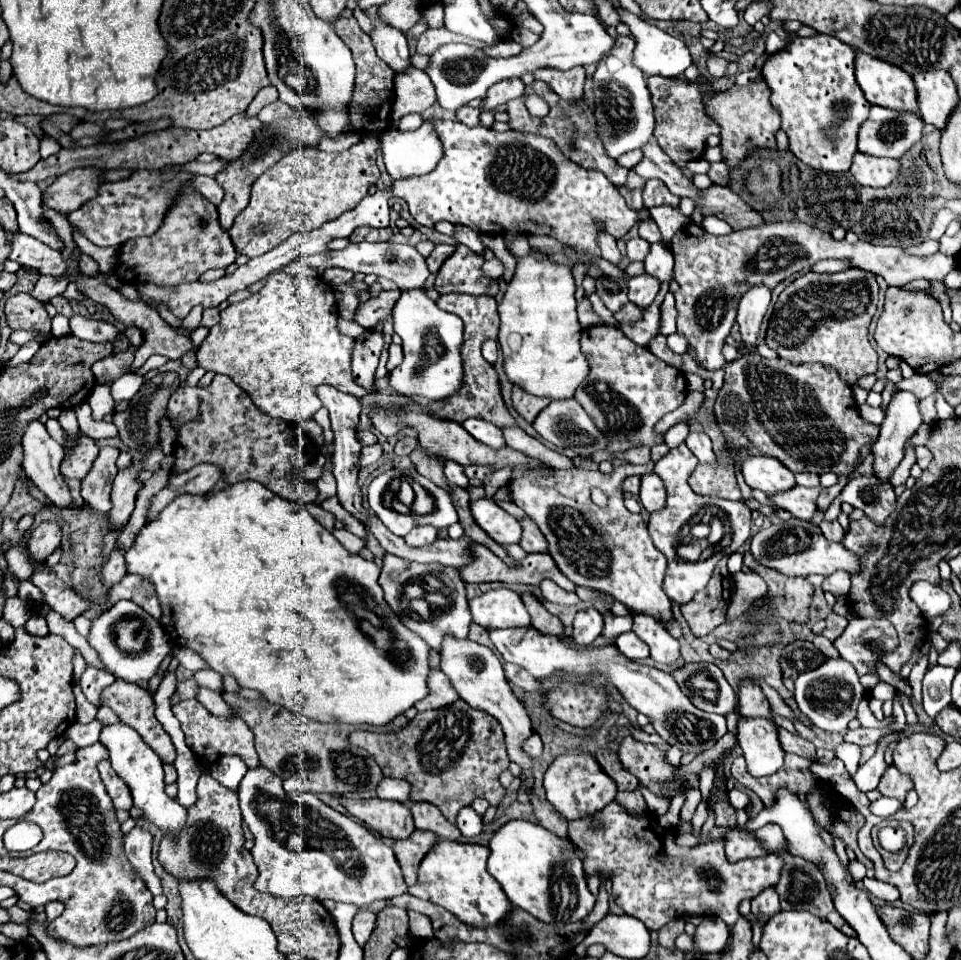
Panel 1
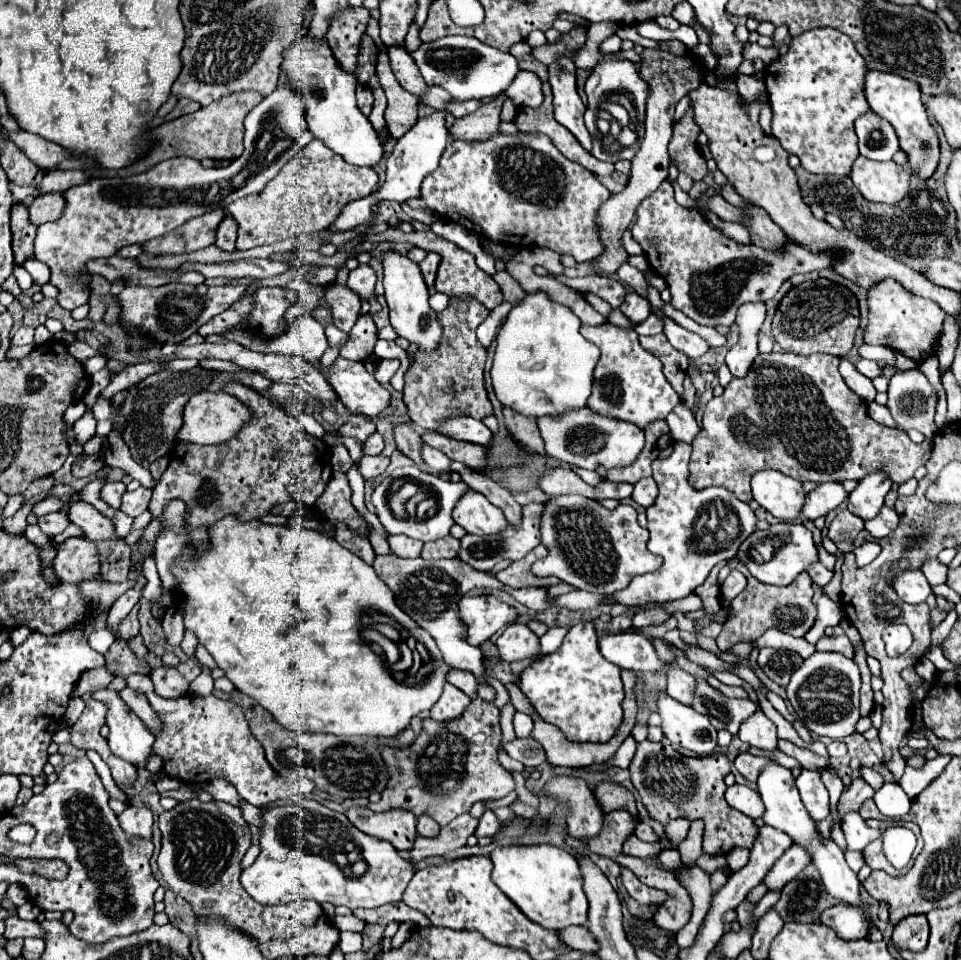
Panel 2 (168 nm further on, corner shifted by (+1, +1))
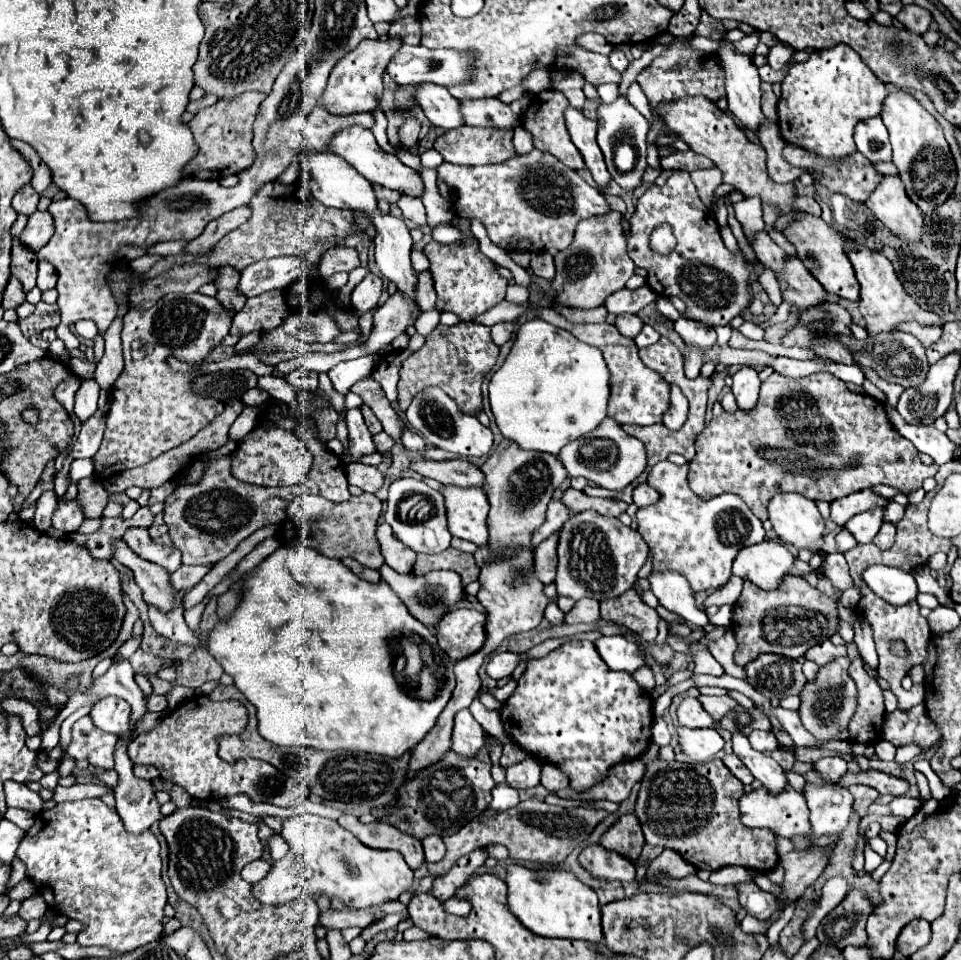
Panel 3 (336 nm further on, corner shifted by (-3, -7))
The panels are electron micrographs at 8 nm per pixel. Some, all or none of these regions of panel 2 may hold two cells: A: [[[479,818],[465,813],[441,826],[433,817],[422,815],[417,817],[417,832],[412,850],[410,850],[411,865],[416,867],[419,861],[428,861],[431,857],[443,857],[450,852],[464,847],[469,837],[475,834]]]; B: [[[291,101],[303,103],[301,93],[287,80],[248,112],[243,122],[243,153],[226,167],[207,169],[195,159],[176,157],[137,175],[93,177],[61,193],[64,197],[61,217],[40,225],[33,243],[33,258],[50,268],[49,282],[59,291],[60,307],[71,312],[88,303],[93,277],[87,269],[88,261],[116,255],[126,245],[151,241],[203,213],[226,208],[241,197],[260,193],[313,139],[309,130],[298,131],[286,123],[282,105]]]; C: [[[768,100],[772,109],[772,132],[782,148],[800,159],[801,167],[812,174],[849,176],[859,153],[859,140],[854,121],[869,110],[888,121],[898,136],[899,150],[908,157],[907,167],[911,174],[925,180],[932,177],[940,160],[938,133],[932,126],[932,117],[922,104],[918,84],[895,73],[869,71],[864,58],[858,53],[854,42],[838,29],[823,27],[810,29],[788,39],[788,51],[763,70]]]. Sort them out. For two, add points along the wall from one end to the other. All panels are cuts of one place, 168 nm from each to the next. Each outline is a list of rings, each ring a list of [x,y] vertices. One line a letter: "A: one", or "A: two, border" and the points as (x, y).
A: two, border (441, 826), (436, 836), (428, 837), (418, 834)
B: one
C: two, border (868, 71), (864, 74), (864, 96), (870, 109)

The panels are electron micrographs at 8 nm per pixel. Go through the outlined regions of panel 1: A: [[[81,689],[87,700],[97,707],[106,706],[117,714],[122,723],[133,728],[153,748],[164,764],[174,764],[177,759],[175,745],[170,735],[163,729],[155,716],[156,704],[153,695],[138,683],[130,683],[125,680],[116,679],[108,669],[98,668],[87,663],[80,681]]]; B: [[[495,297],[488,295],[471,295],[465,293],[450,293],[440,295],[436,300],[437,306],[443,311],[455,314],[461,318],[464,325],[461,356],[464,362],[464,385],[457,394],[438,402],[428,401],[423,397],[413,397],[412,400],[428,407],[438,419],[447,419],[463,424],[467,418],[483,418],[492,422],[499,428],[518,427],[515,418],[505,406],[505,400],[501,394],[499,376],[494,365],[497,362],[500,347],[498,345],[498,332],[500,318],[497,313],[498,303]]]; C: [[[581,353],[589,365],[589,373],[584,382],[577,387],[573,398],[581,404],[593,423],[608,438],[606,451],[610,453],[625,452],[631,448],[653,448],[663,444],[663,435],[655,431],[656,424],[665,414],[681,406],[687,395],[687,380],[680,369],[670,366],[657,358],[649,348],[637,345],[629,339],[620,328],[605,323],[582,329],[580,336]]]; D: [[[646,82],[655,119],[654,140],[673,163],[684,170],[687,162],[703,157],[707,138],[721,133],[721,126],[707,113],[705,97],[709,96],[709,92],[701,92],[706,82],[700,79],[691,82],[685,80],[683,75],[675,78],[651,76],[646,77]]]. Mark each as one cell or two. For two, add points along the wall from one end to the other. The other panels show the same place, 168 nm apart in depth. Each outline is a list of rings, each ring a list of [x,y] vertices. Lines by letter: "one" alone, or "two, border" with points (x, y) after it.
A: two, border (116, 679), (100, 692), (100, 705)
B: two, border (496, 340), (489, 338), (481, 347), (482, 357), (493, 365)
C: one
D: one

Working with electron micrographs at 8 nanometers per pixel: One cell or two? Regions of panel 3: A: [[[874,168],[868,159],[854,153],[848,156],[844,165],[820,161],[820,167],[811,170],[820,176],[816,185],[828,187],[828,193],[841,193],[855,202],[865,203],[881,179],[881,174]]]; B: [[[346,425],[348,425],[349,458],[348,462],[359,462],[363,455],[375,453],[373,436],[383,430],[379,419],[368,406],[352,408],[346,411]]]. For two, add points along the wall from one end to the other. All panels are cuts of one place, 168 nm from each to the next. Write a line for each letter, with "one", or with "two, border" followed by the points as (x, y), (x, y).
A: one
B: two, border (361, 408), (363, 421), (372, 436)

